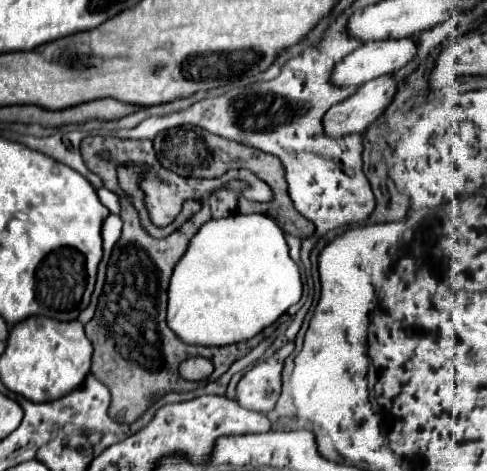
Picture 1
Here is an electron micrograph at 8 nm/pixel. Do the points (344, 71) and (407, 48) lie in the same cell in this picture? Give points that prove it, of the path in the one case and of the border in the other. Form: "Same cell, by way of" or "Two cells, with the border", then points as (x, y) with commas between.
Same cell, by way of (356, 72)

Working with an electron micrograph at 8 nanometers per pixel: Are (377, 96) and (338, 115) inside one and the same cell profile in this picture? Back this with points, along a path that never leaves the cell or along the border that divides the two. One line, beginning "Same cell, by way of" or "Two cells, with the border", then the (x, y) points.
Same cell, by way of (355, 102)

